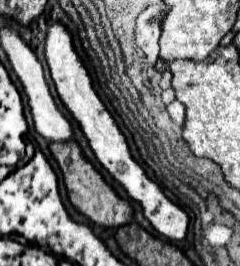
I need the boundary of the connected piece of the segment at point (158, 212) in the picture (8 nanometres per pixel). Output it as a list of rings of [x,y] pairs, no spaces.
[[[53,23],[47,31],[47,41],[45,41],[45,57],[47,57],[47,65],[49,65],[49,71],[51,71],[51,79],[55,83],[55,89],[57,89],[57,95],[59,99],[63,101],[65,109],[71,113],[71,117],[79,123],[95,159],[103,165],[103,169],[127,191],[127,195],[137,201],[143,209],[143,215],[145,219],[151,223],[151,227],[167,237],[169,241],[181,241],[185,239],[187,235],[187,227],[189,227],[189,215],[175,203],[171,203],[161,187],[157,183],[153,183],[143,167],[131,157],[131,151],[127,147],[127,141],[123,137],[123,133],[119,131],[115,119],[111,117],[111,113],[105,109],[105,105],[101,103],[99,95],[95,93],[93,89],[93,83],[91,83],[91,77],[87,73],[87,69],[83,67],[79,55],[75,53],[73,49],[73,41],[71,41],[71,35],[67,31],[65,25],[61,23]]]

